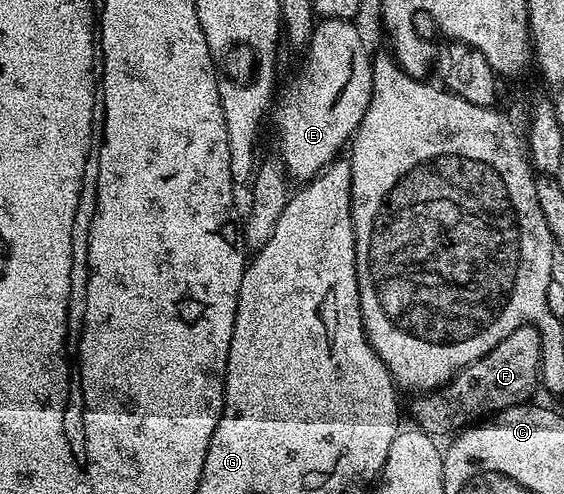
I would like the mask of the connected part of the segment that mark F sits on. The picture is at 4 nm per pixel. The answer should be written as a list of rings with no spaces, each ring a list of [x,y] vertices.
[[[530,323],[517,327],[513,335],[501,339],[493,351],[489,351],[472,365],[458,370],[455,376],[438,389],[423,391],[411,405],[414,424],[436,439],[454,435],[486,418],[502,413],[504,409],[532,400],[531,392],[540,384],[541,339]]]

